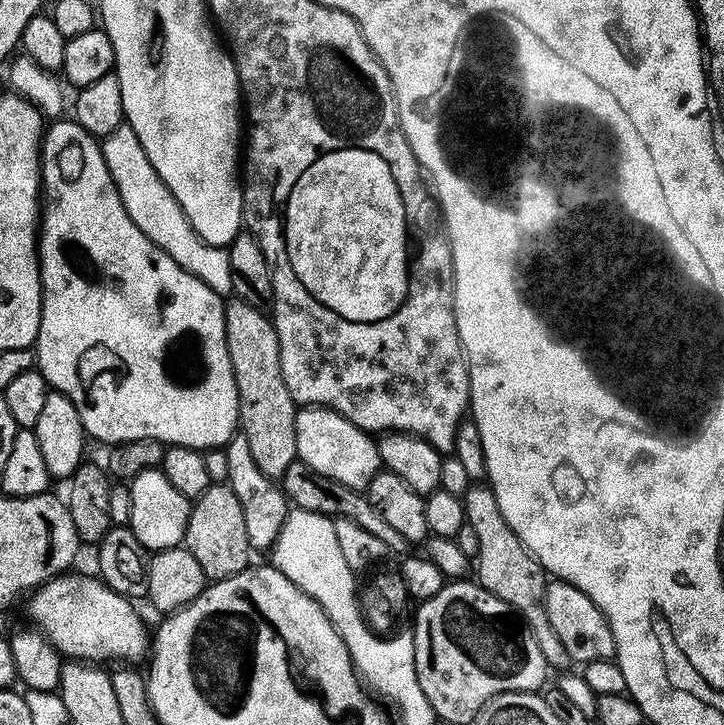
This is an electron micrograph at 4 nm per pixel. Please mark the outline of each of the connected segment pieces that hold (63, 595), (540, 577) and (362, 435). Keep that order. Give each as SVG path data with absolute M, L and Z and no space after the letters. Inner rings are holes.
M53 576L37 587L28 604L31 623L48 637L61 657L85 662L143 661L150 652L150 628L136 613L137 605L127 596L110 590L103 580L92 576Z
M473 482L462 497L464 502L464 519L478 533L478 555L474 558L475 579L490 594L502 598L514 609L516 615L527 624L534 634L542 654L546 658L549 669L564 670L569 667L570 661L566 654L566 646L554 634L550 626L550 618L546 618L544 595L549 577L544 567L530 554L530 550L510 530L506 518L502 518L502 510L498 510L498 498L492 493L491 487L484 482Z
M304 406L295 416L297 459L316 473L334 478L351 489L365 491L368 483L381 471L380 449L375 439L337 412L328 408Z

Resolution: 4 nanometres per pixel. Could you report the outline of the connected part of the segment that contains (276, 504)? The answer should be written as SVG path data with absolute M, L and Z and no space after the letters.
M237 434L224 448L226 462L230 469L226 483L232 487L246 518L246 538L249 549L267 553L276 544L278 534L286 522L290 511L290 501L283 487L275 479L268 477L258 468L250 452L250 445L243 434Z

